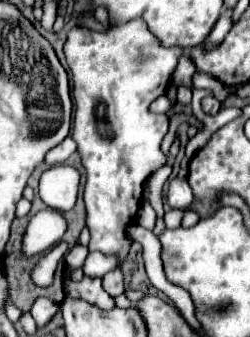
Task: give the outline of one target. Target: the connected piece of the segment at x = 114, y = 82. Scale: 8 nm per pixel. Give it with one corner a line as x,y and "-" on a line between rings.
135,18
127,22
117,22
107,26
103,32
75,28
67,34
65,56
75,82
75,114
73,114
73,140
77,142
77,152
81,154
83,166
87,170
87,182
83,188
83,200
87,208
87,226
91,232
89,250
99,250
103,254
115,254
123,262
131,240
125,228
135,220
141,204
145,180
159,170
167,156
161,152
161,140
169,130
169,118
165,114
153,114
149,104
167,92
169,80
175,72
179,58
185,48
171,46
165,48
161,40
149,30
145,20

